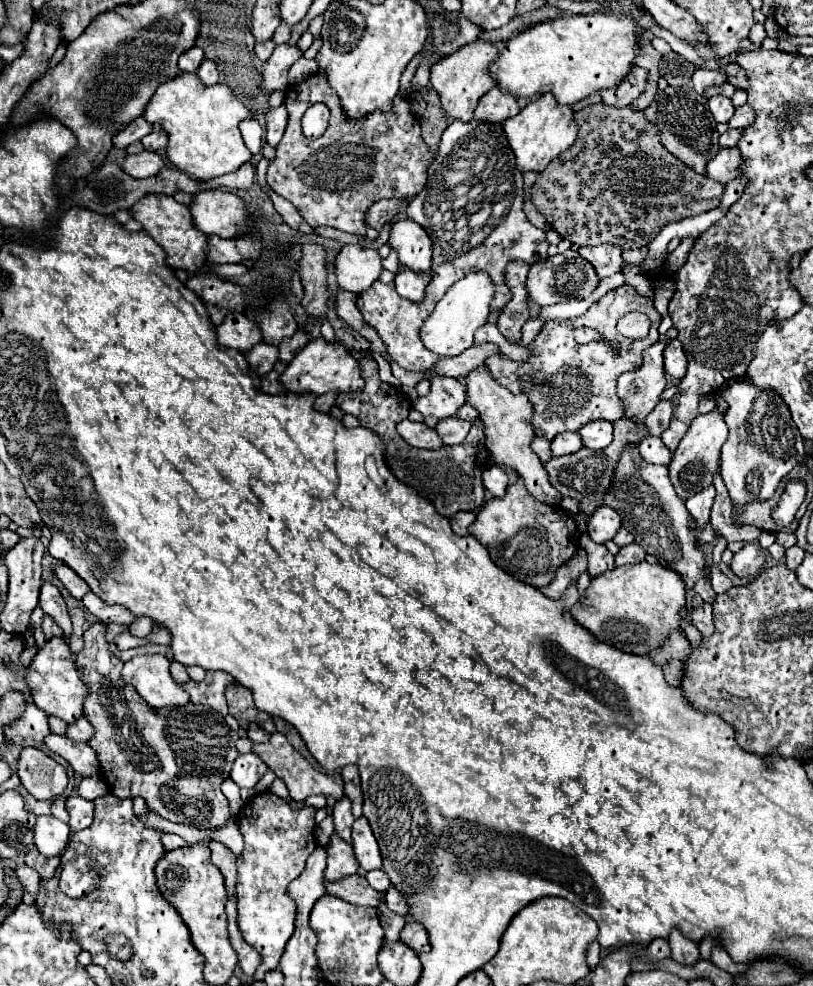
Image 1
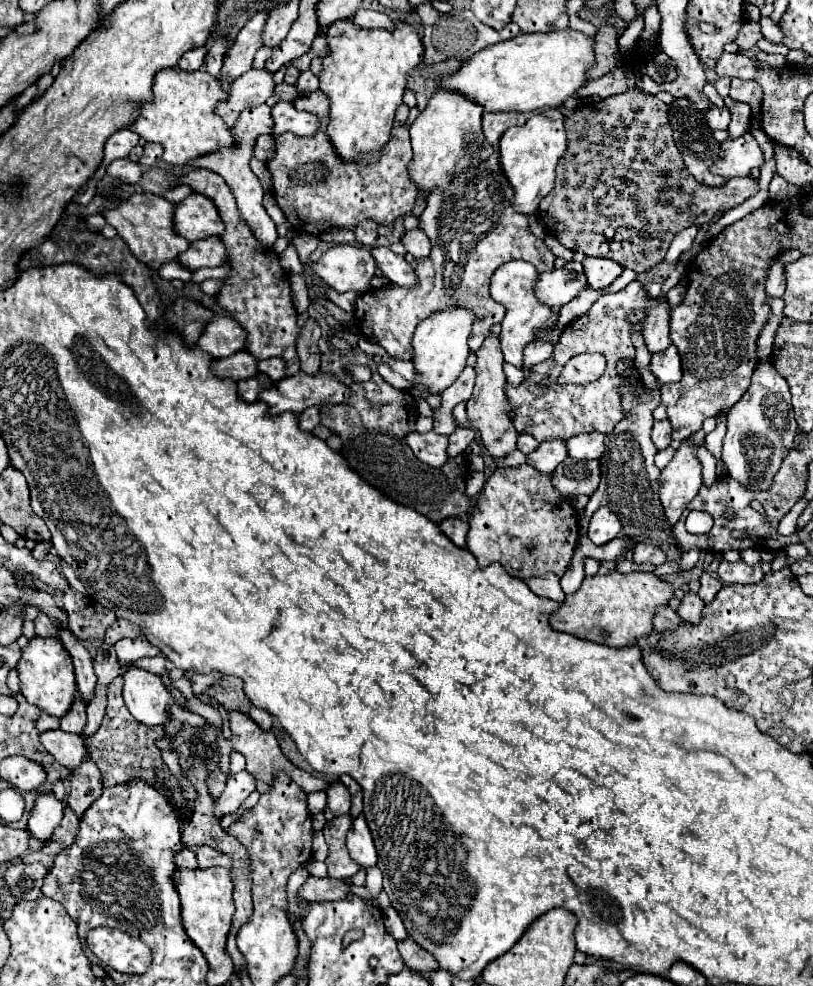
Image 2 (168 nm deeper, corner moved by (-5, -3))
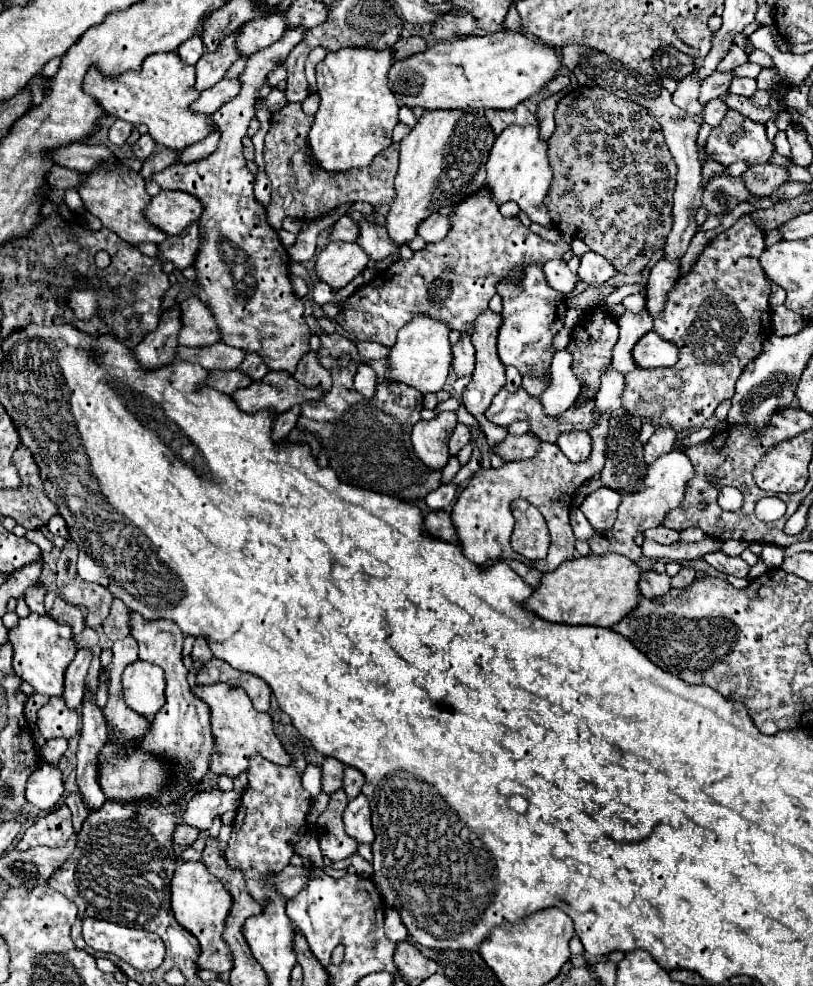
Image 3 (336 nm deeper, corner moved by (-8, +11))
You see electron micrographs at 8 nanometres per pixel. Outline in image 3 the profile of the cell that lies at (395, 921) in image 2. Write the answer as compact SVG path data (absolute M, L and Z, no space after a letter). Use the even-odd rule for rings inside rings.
M387 905L387 911L385 911L385 935L395 943L407 937L407 927L403 925L397 909L393 909L391 905Z

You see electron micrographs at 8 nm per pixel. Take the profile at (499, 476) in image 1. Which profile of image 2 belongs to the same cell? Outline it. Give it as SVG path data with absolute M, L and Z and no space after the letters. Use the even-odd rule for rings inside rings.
M472 473L472 475L470 475L470 481L468 481L468 485L466 485L466 495L470 495L470 499L478 497L478 493L480 493L482 487L484 487L484 483L486 483L484 473Z

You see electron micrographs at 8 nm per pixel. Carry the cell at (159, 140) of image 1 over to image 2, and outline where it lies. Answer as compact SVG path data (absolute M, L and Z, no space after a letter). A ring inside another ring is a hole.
M146 143L144 145L144 153L140 157L140 165L142 167L154 167L162 157L162 145L158 143Z

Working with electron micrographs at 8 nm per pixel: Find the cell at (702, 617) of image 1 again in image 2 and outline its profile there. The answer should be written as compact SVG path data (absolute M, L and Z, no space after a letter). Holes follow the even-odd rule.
M688 591L688 593L680 599L678 615L680 615L684 621L698 623L698 621L700 621L700 615L702 615L702 607L704 607L704 601L702 601L694 591Z

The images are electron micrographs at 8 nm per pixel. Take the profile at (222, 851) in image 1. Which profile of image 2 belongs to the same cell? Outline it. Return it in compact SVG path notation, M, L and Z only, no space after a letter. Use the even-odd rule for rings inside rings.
M202 845L202 847L196 849L196 859L198 859L198 865L202 869L212 867L212 865L222 865L222 867L228 867L228 869L232 867L230 865L230 859L224 853L220 853L216 849L210 849L208 845Z

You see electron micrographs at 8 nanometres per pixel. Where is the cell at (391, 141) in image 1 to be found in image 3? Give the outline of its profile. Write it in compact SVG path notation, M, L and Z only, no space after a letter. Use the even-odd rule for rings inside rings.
M287 103L283 109L271 115L271 127L265 135L265 173L271 179L271 203L267 205L267 219L273 229L279 231L281 221L285 217L295 217L301 221L313 221L329 215L333 209L355 203L355 201L367 201L373 207L379 205L393 205L393 199L397 195L393 179L397 175L399 165L399 143L393 143L389 149L381 151L373 165L367 165L365 169L349 169L345 173L329 173L323 171L307 153L307 133L313 125L315 117L307 115L301 109L301 103Z

